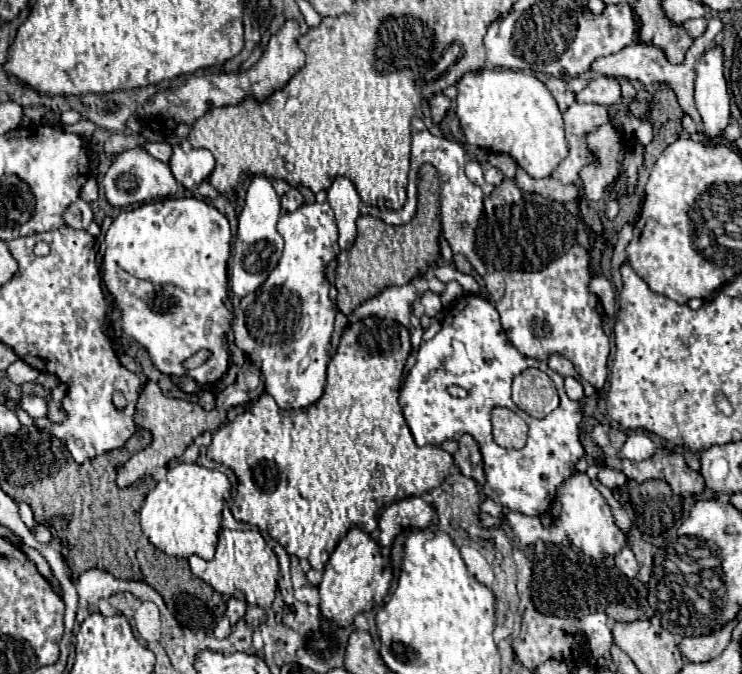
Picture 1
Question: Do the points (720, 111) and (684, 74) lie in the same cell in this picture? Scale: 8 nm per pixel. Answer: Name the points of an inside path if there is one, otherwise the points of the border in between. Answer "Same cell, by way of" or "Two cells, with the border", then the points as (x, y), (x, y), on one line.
Two cells, with the border (703, 132), (702, 117), (700, 116), (700, 113), (698, 112), (698, 109), (695, 105), (695, 67), (697, 61), (702, 57), (702, 54), (713, 45)

